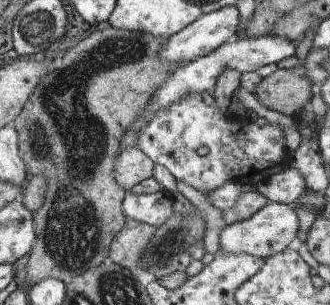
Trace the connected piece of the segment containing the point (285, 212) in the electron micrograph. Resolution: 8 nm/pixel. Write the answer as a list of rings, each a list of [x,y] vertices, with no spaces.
[[[269,202],[248,219],[223,227],[219,235],[220,250],[234,255],[245,253],[264,260],[276,255],[285,250],[289,243],[298,236],[300,224],[297,209],[296,205]]]

